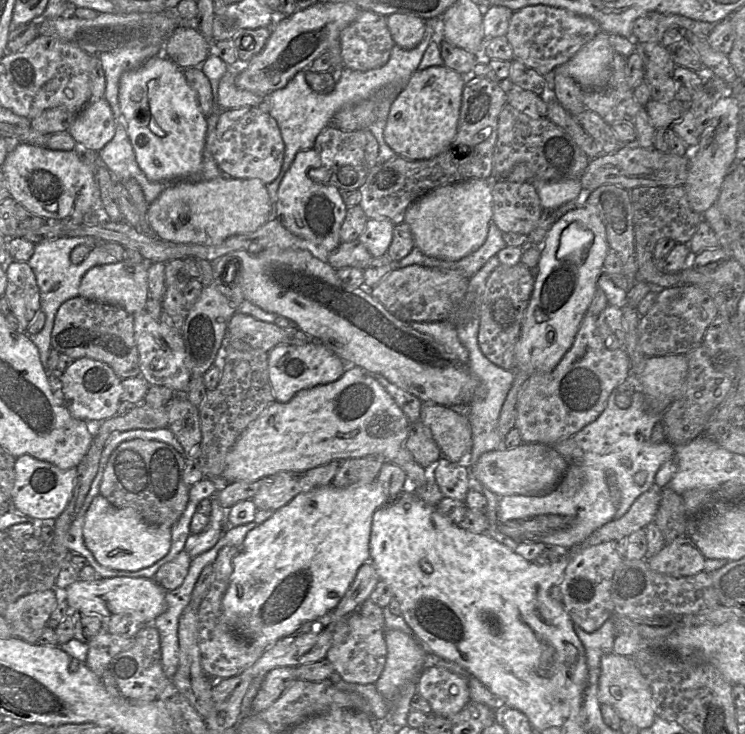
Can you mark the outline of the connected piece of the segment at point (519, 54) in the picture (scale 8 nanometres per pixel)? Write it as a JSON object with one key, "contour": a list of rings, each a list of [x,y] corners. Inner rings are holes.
{"contour":[[[540,4],[513,12],[505,37],[512,48],[513,58],[544,76],[567,62],[599,31],[598,22],[590,17]]]}

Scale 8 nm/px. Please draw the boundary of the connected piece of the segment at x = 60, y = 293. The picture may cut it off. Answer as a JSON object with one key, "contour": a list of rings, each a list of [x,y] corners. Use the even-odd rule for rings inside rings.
{"contour":[[[69,236],[69,237],[63,237],[59,238],[57,240],[52,240],[52,241],[46,241],[46,242],[41,242],[38,244],[35,244],[34,247],[34,252],[31,258],[27,261],[31,269],[33,270],[35,277],[36,277],[36,282],[40,290],[40,298],[41,298],[41,309],[45,315],[46,315],[46,321],[44,324],[43,329],[35,334],[31,335],[30,339],[31,341],[37,346],[40,354],[40,361],[41,364],[45,370],[45,372],[48,375],[48,380],[49,380],[49,373],[50,368],[48,366],[48,357],[50,350],[52,349],[51,346],[51,333],[54,327],[54,320],[56,313],[59,309],[59,307],[67,300],[79,296],[79,286],[82,280],[82,277],[84,274],[90,270],[91,268],[98,266],[98,265],[104,265],[104,264],[111,264],[111,263],[116,263],[117,260],[116,258],[111,258],[110,254],[105,250],[104,247],[102,247],[101,242],[98,242],[95,247],[88,253],[87,257],[80,262],[79,264],[73,264],[70,261],[70,254],[74,248],[76,248],[79,245],[85,244],[87,239],[87,236]]]}

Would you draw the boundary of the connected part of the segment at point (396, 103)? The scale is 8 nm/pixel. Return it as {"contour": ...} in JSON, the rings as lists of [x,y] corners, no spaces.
{"contour":[[[444,65],[416,70],[406,87],[392,102],[384,129],[384,140],[396,153],[408,160],[430,159],[443,152],[453,140],[458,127],[462,91],[466,77]]]}

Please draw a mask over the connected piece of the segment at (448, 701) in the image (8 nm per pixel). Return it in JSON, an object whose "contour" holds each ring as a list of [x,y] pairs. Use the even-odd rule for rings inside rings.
{"contour":[[[429,663],[418,678],[417,693],[430,704],[432,713],[445,718],[460,712],[471,700],[466,678]]]}

